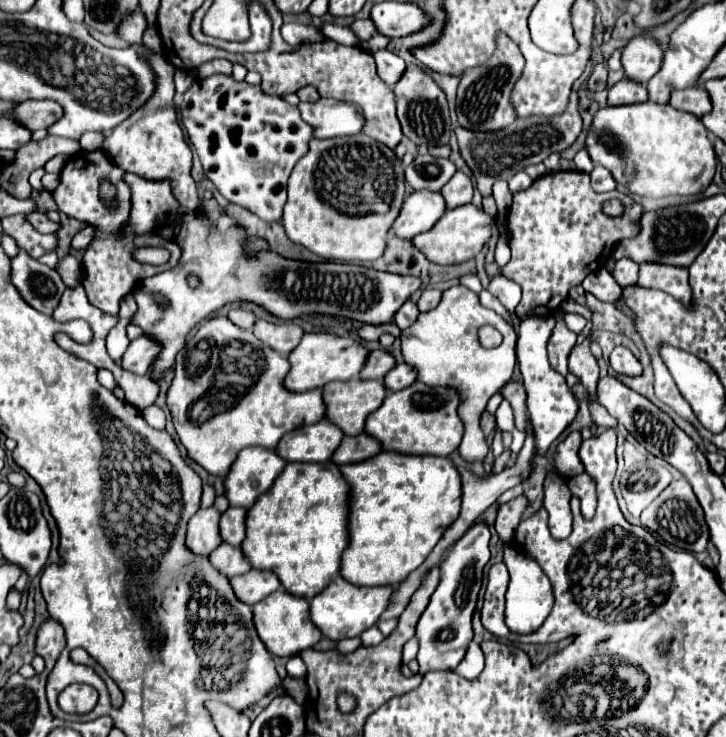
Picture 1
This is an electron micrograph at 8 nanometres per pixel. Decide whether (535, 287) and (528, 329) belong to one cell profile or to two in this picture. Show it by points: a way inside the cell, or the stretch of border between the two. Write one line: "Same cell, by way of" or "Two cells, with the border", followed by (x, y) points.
Two cells, with the border (521, 320), (533, 316), (553, 316)

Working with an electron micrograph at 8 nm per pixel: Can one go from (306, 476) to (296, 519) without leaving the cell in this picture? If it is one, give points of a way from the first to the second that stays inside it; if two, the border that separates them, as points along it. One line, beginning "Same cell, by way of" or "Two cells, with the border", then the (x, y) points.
Same cell, by way of (297, 505)

